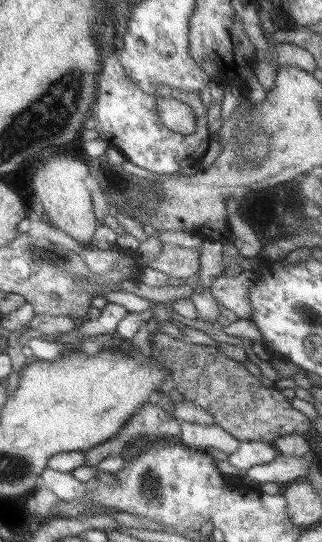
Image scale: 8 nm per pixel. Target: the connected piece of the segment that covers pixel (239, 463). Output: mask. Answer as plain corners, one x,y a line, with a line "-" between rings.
242,441
238,446
238,450
229,456
227,461
239,471
245,473
253,465
271,463
279,455
272,443

